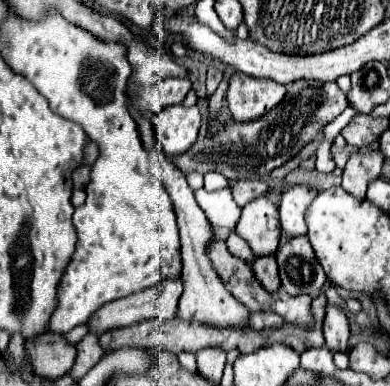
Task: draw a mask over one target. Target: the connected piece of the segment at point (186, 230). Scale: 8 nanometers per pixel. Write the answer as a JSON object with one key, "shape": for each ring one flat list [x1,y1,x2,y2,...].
{"shape":[[129,105,129,111,139,125,139,135,149,153,151,169,159,171,159,179,161,179,165,191,169,193,171,203,177,213,177,225,179,225,179,233,181,233,181,259,183,259,181,281,185,287,185,291,179,299,179,317,185,321,195,321,195,323,203,323,203,325,211,325,211,327,219,327,219,329,249,329,249,315,251,315,249,309,245,305,241,305,227,291,225,283,221,281,221,277,217,275,217,271,213,269,213,265,205,253,205,245,209,243,209,237,213,237,213,233,211,233,211,227,209,227,209,221,207,221,203,209,195,201,193,189,189,187,183,171,179,167,175,167,167,155,157,151,151,121,145,119,143,113,139,109,135,109,133,105]]}

